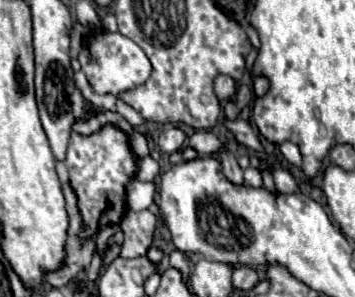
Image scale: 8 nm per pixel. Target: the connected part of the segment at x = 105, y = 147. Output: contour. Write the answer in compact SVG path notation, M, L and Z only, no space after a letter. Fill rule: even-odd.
M105 124L89 136L71 132L65 164L69 168L69 182L77 194L77 206L83 220L79 238L87 240L105 226L121 224L127 212L127 186L137 174L137 156L129 144L129 136L113 124Z

